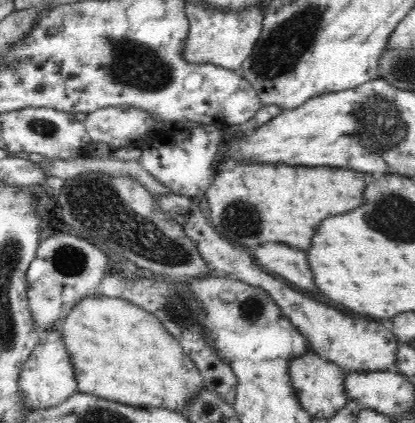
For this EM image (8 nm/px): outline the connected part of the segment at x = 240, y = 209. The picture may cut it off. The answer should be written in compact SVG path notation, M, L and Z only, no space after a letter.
M237 161L226 163L216 169L205 196L210 206L208 213L210 224L228 241L235 242L238 246L247 246L251 251L266 242L285 243L307 250L311 246L315 228L321 224L323 218L349 212L351 208L357 208L359 204L363 204L363 188L365 188L363 172L347 168Z

